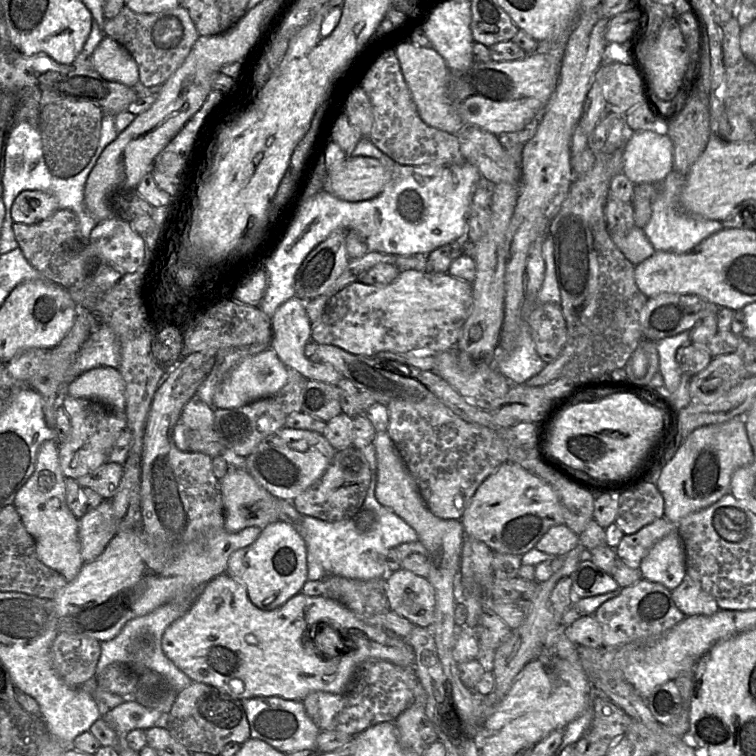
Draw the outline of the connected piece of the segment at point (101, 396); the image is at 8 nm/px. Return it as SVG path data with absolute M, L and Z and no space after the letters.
M98 367L82 373L68 384L65 394L96 400L115 411L125 411L125 383L118 369L112 367Z

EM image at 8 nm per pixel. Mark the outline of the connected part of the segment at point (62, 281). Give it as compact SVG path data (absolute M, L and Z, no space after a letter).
M58 210L51 217L32 225L14 223L12 229L18 248L29 264L43 279L66 289L82 289L101 272L100 268L108 266L89 238L81 234L78 217L71 210Z

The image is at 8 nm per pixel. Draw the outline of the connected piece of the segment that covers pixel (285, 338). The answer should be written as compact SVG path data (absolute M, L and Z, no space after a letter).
M293 297L283 303L271 317L272 338L270 348L272 348L282 363L292 371L294 375L301 375L306 380L324 382L332 386L344 378L334 367L325 363L313 363L309 361L304 350L311 341L312 324L308 318L305 304Z

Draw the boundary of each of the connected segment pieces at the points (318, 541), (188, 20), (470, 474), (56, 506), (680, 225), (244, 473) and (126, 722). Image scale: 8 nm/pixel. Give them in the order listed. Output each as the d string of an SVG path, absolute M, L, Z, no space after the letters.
M369 444L360 451L366 458L371 471L371 480L362 507L363 510L370 510L374 513L375 520L371 529L366 532L358 530L355 519L327 522L303 515L301 536L306 543L307 552L314 556L327 574L360 580L385 579L384 555L398 545L417 541L418 535L402 518L391 509L381 505L376 499L377 466L374 445Z
M127 6L112 19L107 19L103 32L131 54L139 69L139 86L157 89L183 64L200 37L190 14L183 6L158 13L139 14Z
M394 401L387 409L387 433L414 477L426 506L438 518L460 521L480 485L507 462L504 441L495 431L462 420L440 401Z
M47 440L40 446L34 473L17 492L14 506L27 532L35 540L38 559L47 567L59 572L67 583L73 581L85 563L80 552L78 537L79 519L72 514L66 503L65 476L60 468L58 443L56 441Z
M672 170L664 179L662 192L652 205L652 215L644 227L644 233L656 251L687 253L703 240L723 229L720 221L702 218L686 212L681 205L681 194L686 184L686 176Z
M228 467L227 474L219 479L219 484L225 511L223 528L227 532L234 533L252 526L264 528L279 521L276 512L276 501L279 498L261 487L246 469Z
M127 699L125 702L114 707L103 717L114 729L118 739L117 748L128 747L125 736L130 730L147 730L157 726L157 720L161 712L139 704L134 699Z

